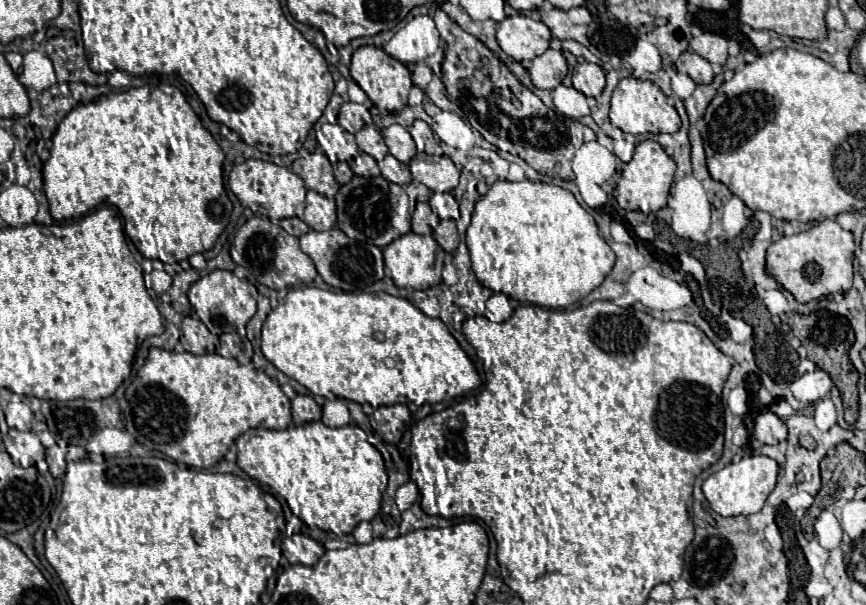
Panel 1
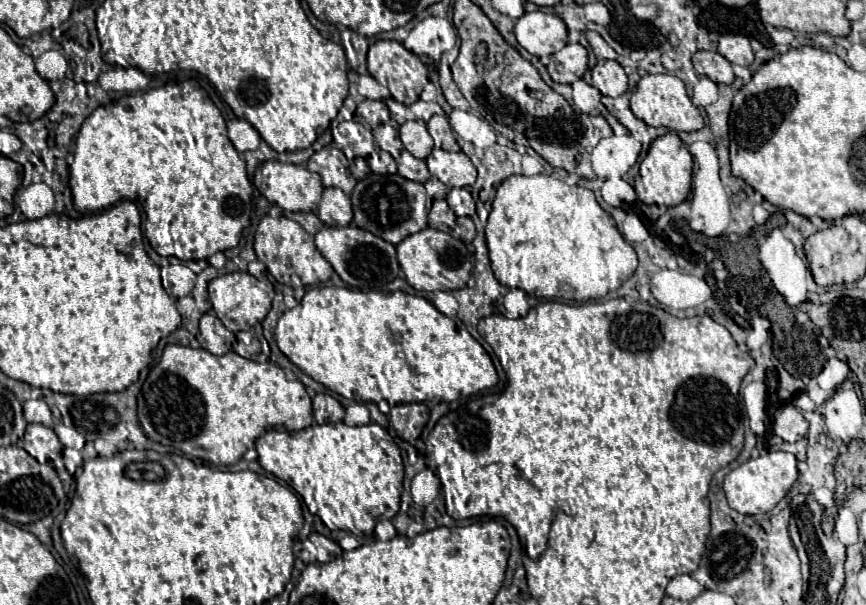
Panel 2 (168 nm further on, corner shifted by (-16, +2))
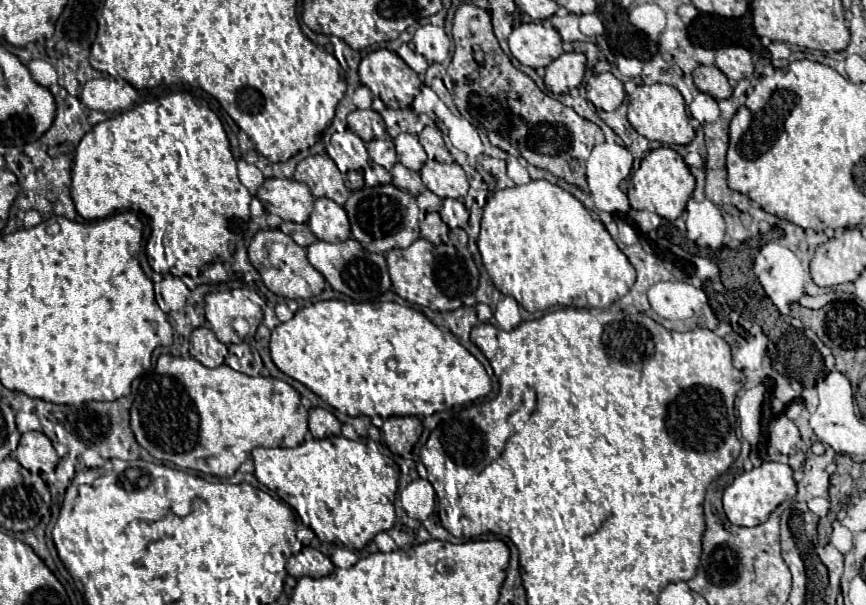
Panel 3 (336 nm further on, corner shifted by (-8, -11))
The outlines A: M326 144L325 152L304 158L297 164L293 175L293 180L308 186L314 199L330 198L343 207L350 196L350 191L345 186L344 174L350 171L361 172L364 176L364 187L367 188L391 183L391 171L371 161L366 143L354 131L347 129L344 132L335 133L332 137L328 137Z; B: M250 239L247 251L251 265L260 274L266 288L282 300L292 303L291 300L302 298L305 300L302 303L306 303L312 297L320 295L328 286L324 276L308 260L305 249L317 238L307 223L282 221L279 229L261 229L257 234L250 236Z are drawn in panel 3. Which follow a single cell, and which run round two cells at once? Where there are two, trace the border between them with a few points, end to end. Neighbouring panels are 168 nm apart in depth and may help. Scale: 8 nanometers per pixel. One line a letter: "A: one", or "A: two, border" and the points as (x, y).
A: two, border (324, 152), (334, 163), (343, 175)
B: two, border (278, 229), (287, 233), (304, 249)

